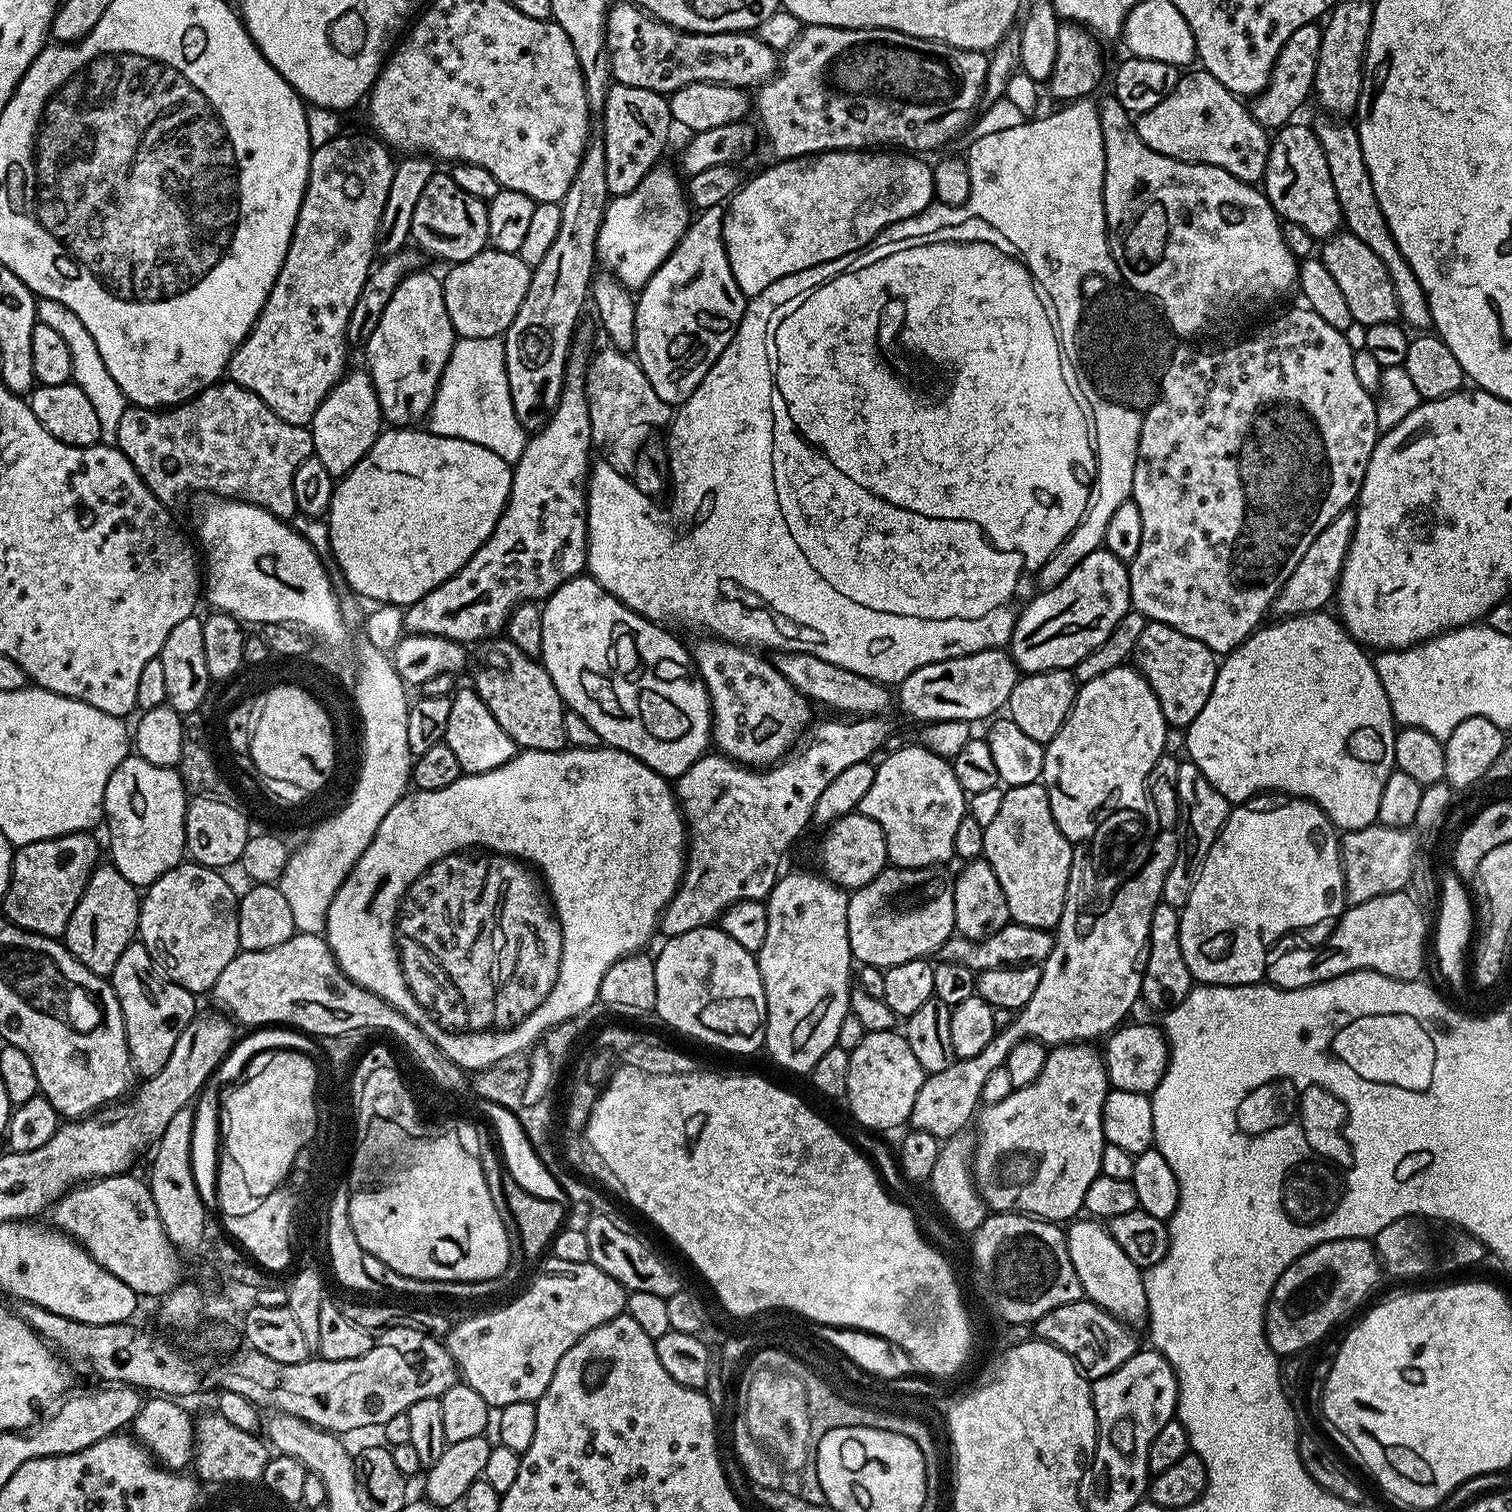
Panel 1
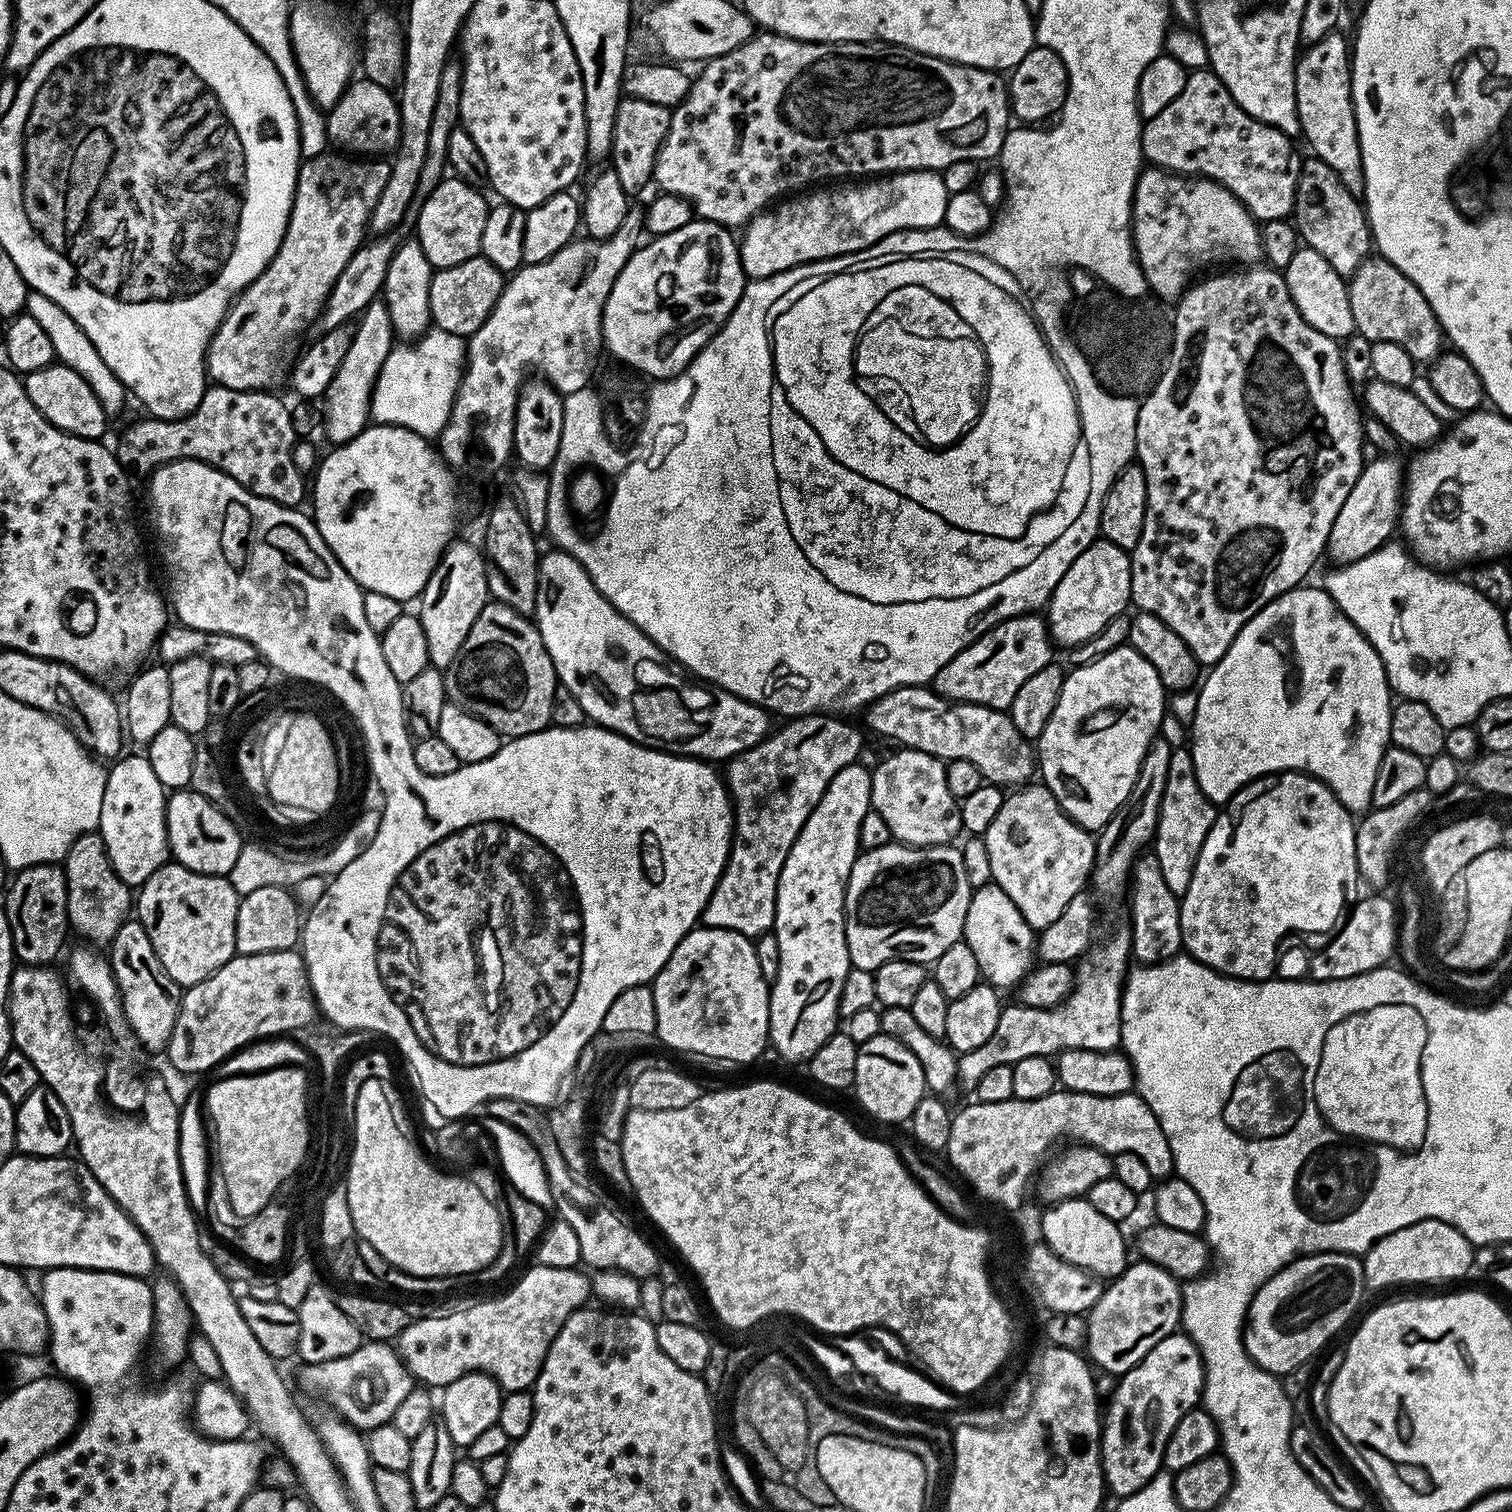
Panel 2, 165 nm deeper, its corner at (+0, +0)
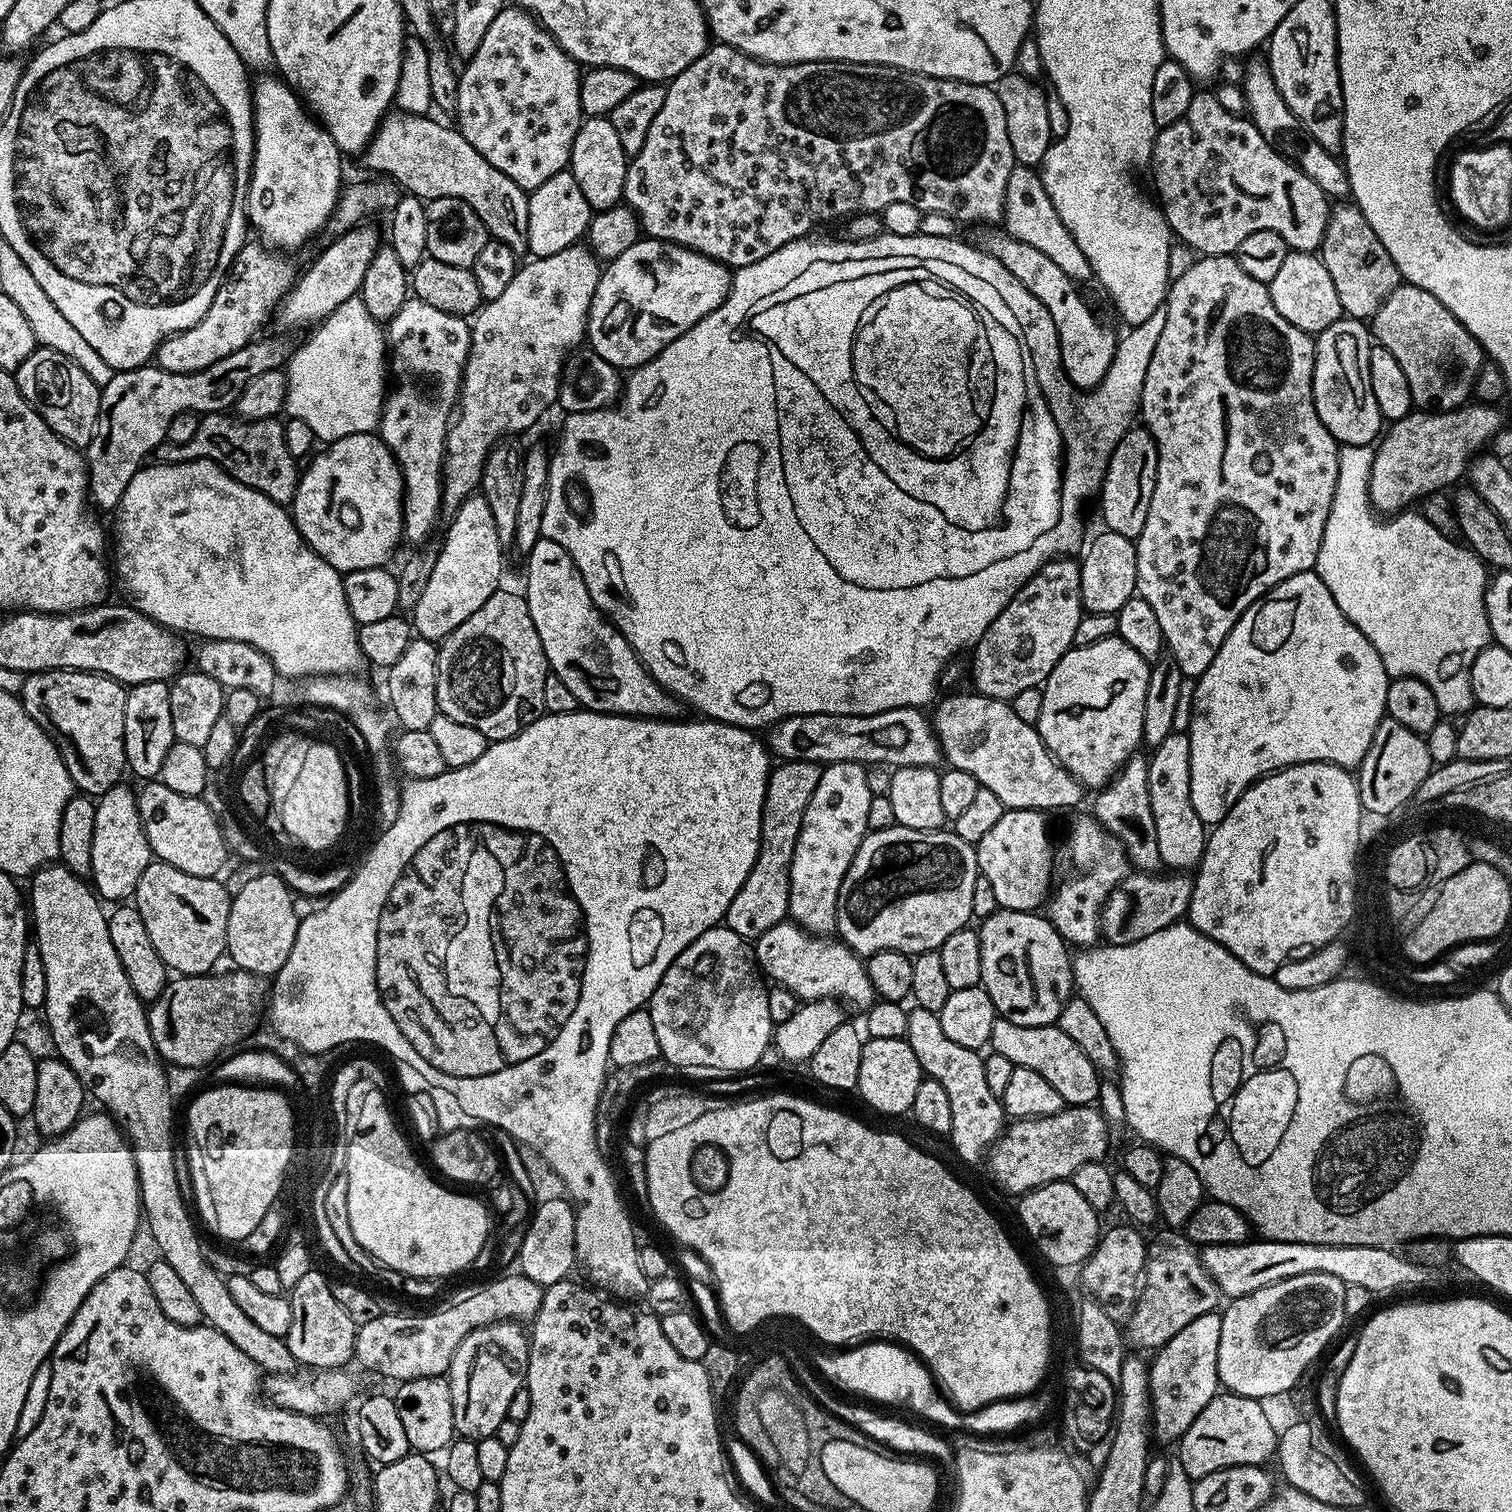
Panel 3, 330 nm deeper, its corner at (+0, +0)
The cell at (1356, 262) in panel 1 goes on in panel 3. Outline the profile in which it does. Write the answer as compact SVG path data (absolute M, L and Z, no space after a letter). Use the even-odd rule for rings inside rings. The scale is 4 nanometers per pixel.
M1407 282L1401 283L1380 304L1374 317L1374 336L1402 366L1406 382L1410 382L1413 405L1420 410L1451 411L1463 407L1469 394L1475 389L1484 365L1484 351L1480 342L1473 338L1454 318L1434 294Z

